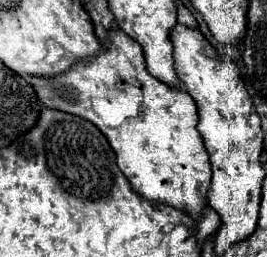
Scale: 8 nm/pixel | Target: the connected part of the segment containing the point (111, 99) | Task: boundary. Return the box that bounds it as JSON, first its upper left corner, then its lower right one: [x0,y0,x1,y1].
[31,31,211,221]

